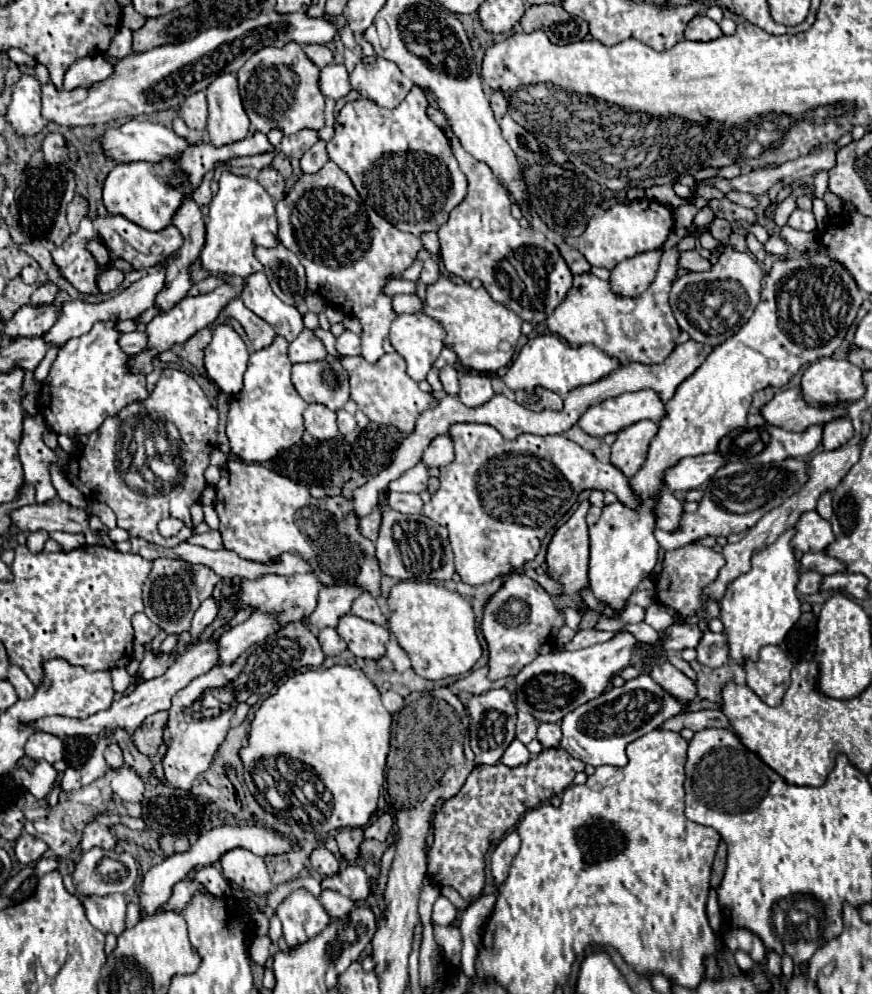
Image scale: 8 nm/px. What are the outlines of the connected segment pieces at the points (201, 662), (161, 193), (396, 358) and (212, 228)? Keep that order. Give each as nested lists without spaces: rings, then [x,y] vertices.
[[[208,640],[208,642],[202,642],[198,646],[192,646],[188,648],[182,656],[178,656],[174,660],[174,664],[158,678],[154,680],[146,680],[142,684],[138,684],[132,692],[128,692],[126,696],[122,696],[122,700],[114,702],[106,712],[96,712],[94,716],[90,718],[84,718],[84,720],[74,720],[74,718],[64,718],[64,716],[52,716],[52,718],[42,718],[36,726],[38,730],[42,732],[50,732],[50,734],[56,734],[56,736],[98,736],[100,732],[106,730],[114,730],[114,728],[124,728],[128,732],[136,730],[142,720],[154,712],[160,712],[160,710],[168,710],[170,708],[170,700],[172,696],[186,688],[194,678],[198,678],[200,674],[206,674],[214,662],[218,660],[218,652],[216,652],[216,640]]]
[[[256,132],[240,142],[220,146],[220,148],[208,142],[200,142],[196,146],[188,146],[188,150],[184,150],[176,160],[164,160],[160,164],[152,164],[152,162],[118,164],[104,182],[104,206],[110,214],[120,214],[146,230],[162,230],[170,226],[172,216],[180,208],[182,200],[198,188],[202,176],[208,170],[212,170],[216,162],[240,158],[240,156],[256,156],[256,154],[274,152],[274,150],[276,148],[268,142],[268,138]]]
[[[384,354],[380,362],[370,364],[362,356],[348,358],[348,378],[350,378],[350,399],[358,404],[372,422],[392,424],[402,434],[414,432],[414,424],[424,410],[438,406],[432,392],[422,392],[418,384],[406,374],[406,362],[400,354]]]
[[[222,172],[220,178],[220,190],[210,202],[210,214],[206,222],[206,242],[200,252],[200,264],[202,268],[212,274],[212,276],[250,276],[254,272],[262,270],[262,264],[254,256],[254,248],[260,246],[276,246],[276,232],[278,232],[278,222],[276,222],[276,212],[274,212],[274,200],[268,196],[268,192],[254,180],[246,176],[234,176],[232,172]]]

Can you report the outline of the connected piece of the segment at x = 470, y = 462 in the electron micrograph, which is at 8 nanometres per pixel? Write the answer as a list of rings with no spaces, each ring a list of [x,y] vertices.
[[[452,424],[448,434],[454,442],[456,458],[448,466],[440,468],[440,488],[432,496],[430,504],[424,506],[424,514],[436,524],[448,528],[456,556],[456,572],[466,584],[486,584],[534,560],[548,528],[556,526],[556,522],[578,500],[578,494],[586,488],[602,492],[610,490],[626,506],[638,504],[636,494],[628,486],[628,478],[616,466],[600,462],[594,454],[586,452],[562,434],[544,438],[520,434],[514,440],[504,440],[502,434],[488,424]]]

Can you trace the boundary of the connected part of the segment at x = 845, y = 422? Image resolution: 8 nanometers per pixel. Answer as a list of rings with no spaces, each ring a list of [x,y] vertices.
[[[848,418],[834,420],[824,426],[824,436],[822,436],[822,446],[824,450],[836,450],[844,446],[850,438],[854,436],[854,428]]]

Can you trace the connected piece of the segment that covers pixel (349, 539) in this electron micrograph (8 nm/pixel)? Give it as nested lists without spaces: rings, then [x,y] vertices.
[[[230,460],[222,468],[222,478],[216,484],[216,490],[216,512],[220,518],[218,530],[226,550],[236,550],[240,558],[262,564],[270,564],[280,554],[292,552],[314,566],[312,570],[320,584],[350,584],[380,598],[382,572],[374,542],[360,534],[352,500],[342,494],[314,498],[306,486],[260,464],[246,464],[240,460]]]

